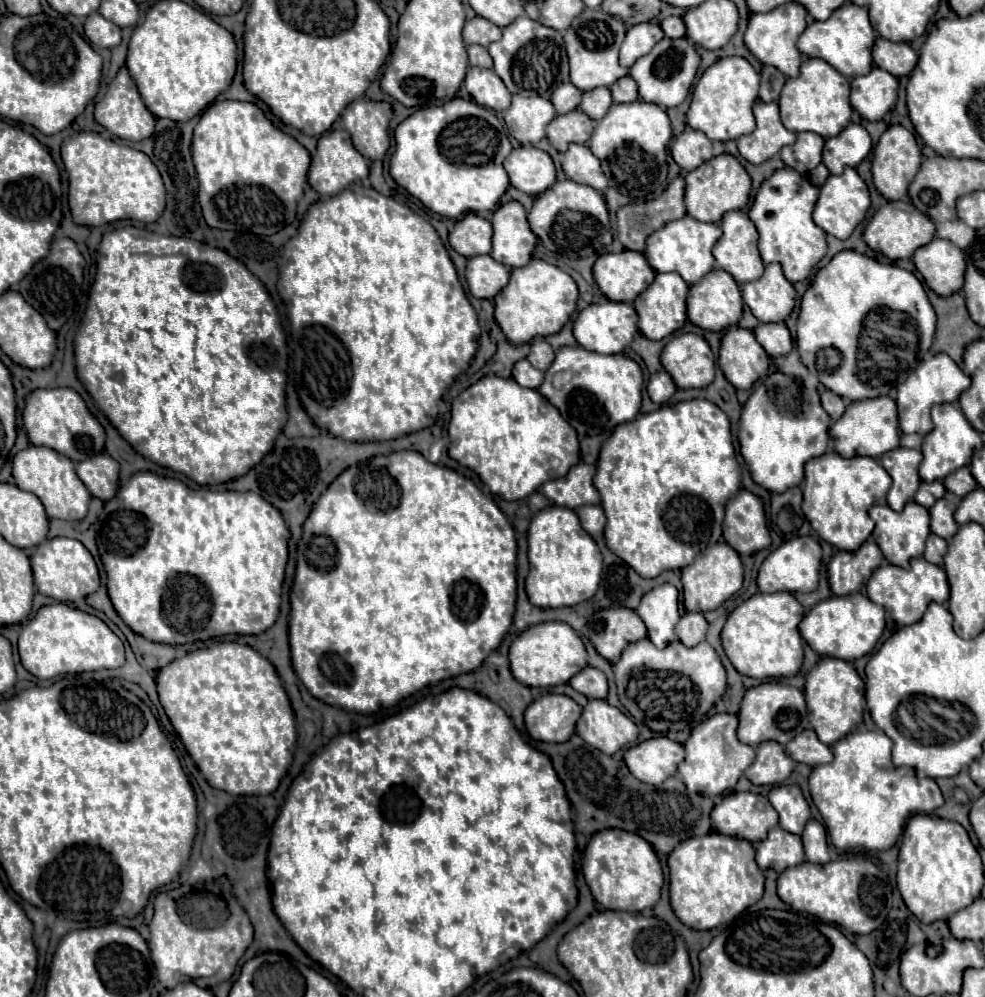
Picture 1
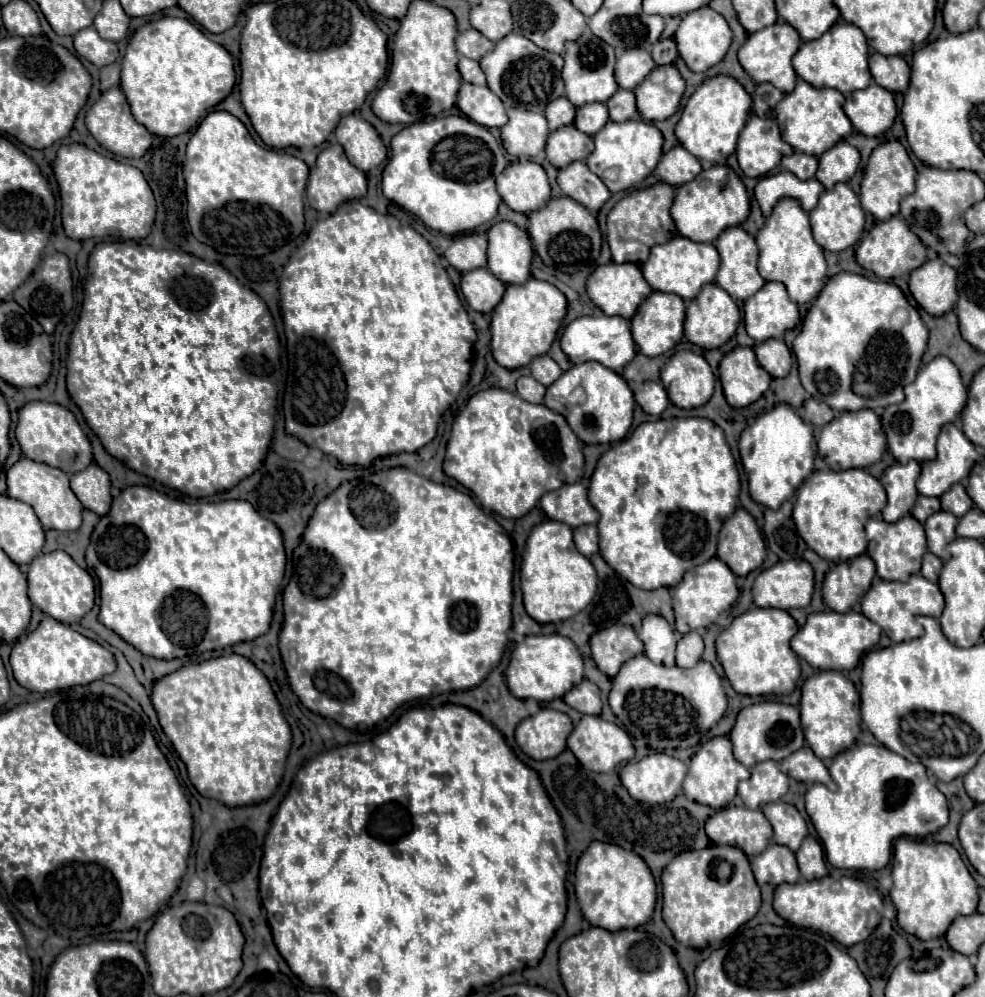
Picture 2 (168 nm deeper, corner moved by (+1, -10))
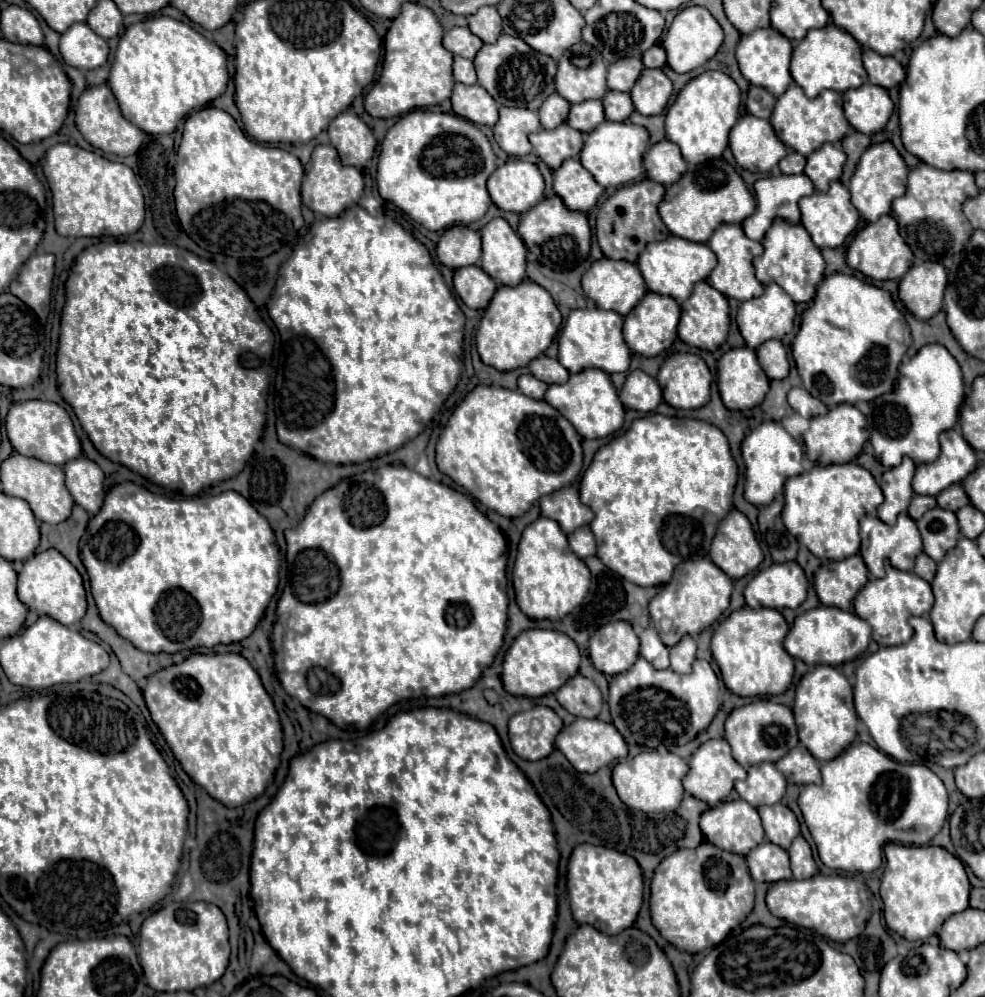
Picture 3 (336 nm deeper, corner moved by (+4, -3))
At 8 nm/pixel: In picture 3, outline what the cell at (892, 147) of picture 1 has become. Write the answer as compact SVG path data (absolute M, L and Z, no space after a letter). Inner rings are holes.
M890 141L868 147L860 157L856 171L850 179L850 187L848 187L854 207L868 223L878 221L878 217L892 211L892 207L890 207L892 199L900 197L906 191L906 177L908 177L908 167Z

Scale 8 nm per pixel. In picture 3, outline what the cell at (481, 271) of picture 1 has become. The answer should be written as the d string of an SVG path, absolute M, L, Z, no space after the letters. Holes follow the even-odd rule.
M462 267L454 271L454 289L470 309L486 309L498 285L480 267Z

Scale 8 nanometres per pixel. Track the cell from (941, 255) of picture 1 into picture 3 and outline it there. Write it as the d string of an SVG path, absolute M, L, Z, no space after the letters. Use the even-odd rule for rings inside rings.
M918 263L900 279L898 295L906 309L920 321L928 321L942 309L946 269L940 263Z

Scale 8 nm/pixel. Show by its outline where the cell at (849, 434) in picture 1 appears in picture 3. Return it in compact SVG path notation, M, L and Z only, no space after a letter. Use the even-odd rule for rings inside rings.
M838 405L822 417L812 417L810 429L802 433L802 441L804 441L806 457L818 465L850 463L852 459L856 459L856 455L862 451L864 443L868 441L866 419L854 405Z

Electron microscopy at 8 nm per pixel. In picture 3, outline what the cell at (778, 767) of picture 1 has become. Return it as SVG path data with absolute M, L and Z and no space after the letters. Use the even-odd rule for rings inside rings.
M758 763L752 765L748 769L748 777L744 781L736 781L734 787L752 807L774 805L786 791L786 777L774 767L774 763Z

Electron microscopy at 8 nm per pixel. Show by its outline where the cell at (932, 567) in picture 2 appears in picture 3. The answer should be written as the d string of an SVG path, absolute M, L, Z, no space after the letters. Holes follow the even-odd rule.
M920 553L920 555L916 557L916 567L914 567L914 573L916 573L918 577L922 577L924 581L932 583L934 573L936 573L936 563L934 563L934 561L932 561L926 553Z

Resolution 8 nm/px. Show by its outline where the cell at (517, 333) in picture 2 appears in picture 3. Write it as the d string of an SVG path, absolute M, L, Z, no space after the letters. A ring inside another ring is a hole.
M524 279L518 287L502 285L496 289L476 331L476 351L482 363L498 371L512 371L528 365L534 357L544 353L558 333L560 323L562 315L544 287L528 279Z

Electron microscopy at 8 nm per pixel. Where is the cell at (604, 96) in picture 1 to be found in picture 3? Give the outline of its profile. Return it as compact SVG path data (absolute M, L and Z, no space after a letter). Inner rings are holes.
M582 101L578 105L570 105L570 113L566 123L580 133L594 131L604 121L604 107L602 101Z

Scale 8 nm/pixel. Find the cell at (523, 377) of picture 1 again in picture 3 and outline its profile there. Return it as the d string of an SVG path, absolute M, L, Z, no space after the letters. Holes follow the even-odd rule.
M522 375L522 377L518 379L518 389L520 389L524 395L532 397L532 399L542 399L544 393L546 393L546 389L548 389L548 385L542 383L542 381L538 381L534 375Z

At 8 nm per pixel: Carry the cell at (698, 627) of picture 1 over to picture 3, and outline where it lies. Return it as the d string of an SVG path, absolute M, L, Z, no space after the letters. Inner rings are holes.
M682 637L682 641L674 647L670 647L670 669L674 669L676 673L690 673L692 663L696 659L696 643L692 637Z

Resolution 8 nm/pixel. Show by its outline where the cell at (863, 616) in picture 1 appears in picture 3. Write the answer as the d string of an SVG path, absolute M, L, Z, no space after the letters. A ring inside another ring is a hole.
M816 607L796 617L792 629L784 639L784 649L794 657L802 659L806 665L842 665L846 661L854 661L868 649L872 637L872 629L866 621L856 617L850 611L842 611L838 607Z

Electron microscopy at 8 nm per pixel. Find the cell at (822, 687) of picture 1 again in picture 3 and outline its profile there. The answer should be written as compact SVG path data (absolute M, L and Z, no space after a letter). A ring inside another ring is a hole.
M832 665L812 667L796 687L792 711L800 743L804 743L806 749L810 749L814 757L818 757L818 761L832 761L834 757L838 757L838 753L842 753L842 749L848 749L856 737L858 715L854 711L852 687L838 667Z

